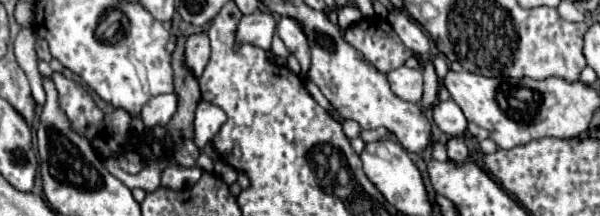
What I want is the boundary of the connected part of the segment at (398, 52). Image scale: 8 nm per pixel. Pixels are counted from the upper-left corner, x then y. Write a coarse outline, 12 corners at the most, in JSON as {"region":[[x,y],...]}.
{"region":[[364,18],[344,40],[380,72],[416,56],[384,18]]}

